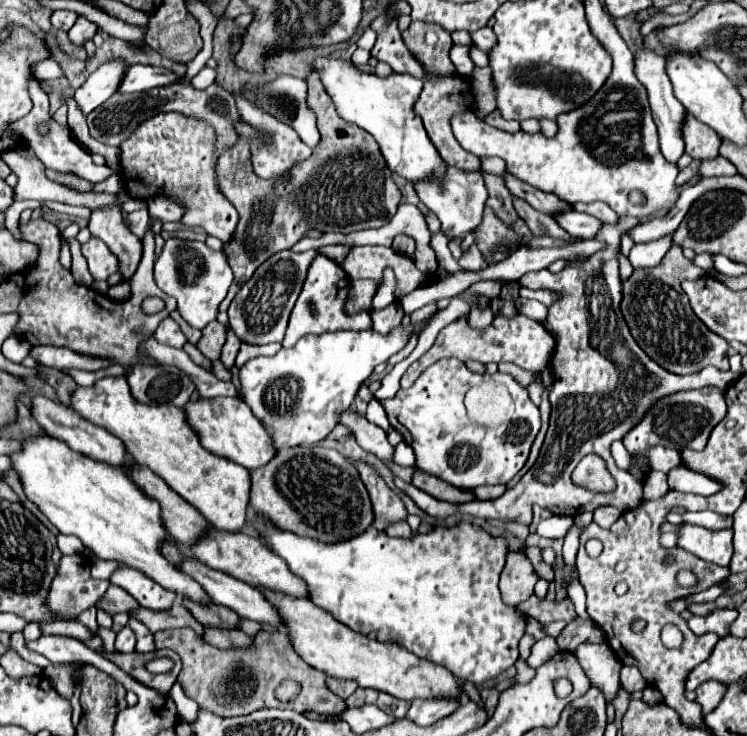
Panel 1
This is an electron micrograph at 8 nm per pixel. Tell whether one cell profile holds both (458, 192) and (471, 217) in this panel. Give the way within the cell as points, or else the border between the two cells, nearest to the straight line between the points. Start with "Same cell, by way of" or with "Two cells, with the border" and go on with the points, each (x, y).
Same cell, by way of (462, 204)

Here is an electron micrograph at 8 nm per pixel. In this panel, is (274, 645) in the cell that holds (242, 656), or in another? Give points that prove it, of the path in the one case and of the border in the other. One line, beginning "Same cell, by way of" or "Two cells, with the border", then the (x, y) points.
Same cell, by way of (258, 653)

